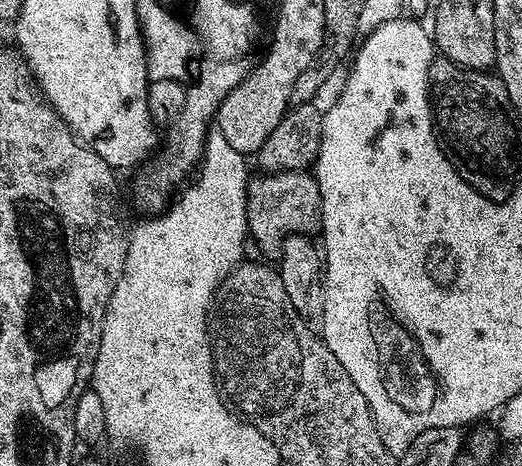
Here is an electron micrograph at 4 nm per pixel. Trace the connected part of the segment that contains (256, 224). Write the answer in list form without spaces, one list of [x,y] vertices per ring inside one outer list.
[[[310,171],[263,172],[247,182],[245,228],[267,258],[278,257],[283,239],[292,234],[315,234],[320,231],[321,190]]]

